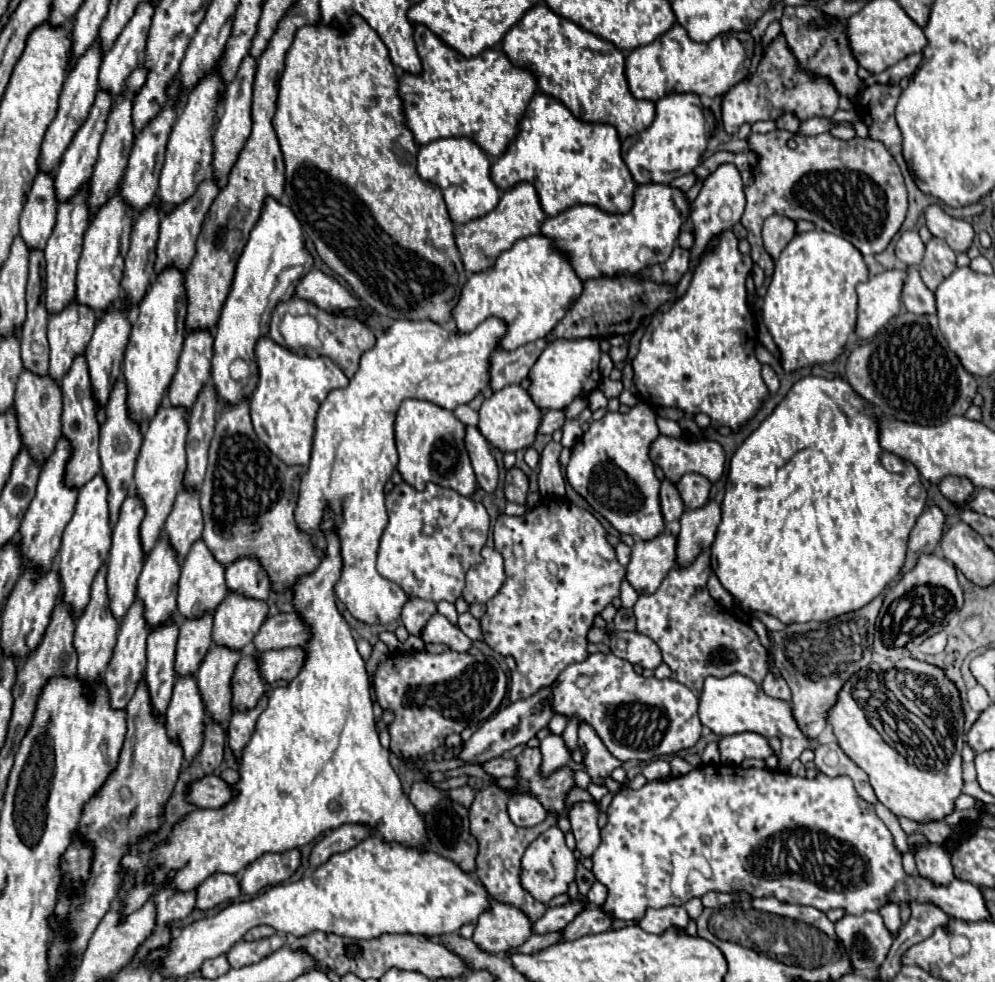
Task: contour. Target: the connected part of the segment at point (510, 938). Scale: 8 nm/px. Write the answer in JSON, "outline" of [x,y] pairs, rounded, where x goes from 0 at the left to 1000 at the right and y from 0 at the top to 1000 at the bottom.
{"outline":[[[493,918],[493,924],[479,936],[475,958],[491,968],[506,970],[526,962],[536,950],[536,938],[522,924]]]}

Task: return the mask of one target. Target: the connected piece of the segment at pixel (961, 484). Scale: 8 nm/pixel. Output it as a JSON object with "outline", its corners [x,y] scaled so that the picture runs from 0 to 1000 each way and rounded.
{"outline":[[[952,484],[946,492],[944,492],[944,498],[946,502],[958,510],[958,512],[966,512],[970,510],[972,506],[978,504],[980,496],[976,490],[972,490],[972,486],[960,486],[960,484]]]}

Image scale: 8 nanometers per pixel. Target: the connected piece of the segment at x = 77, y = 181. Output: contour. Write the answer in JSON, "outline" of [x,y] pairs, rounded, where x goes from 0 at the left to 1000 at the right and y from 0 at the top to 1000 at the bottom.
{"outline":[[[99,91],[97,99],[95,99],[95,107],[91,107],[91,115],[87,119],[87,123],[79,129],[79,135],[75,135],[71,148],[67,150],[67,156],[63,156],[63,164],[59,166],[59,172],[55,176],[55,192],[57,192],[57,203],[59,205],[65,205],[69,201],[73,201],[79,190],[83,186],[87,186],[87,182],[91,180],[93,176],[93,168],[97,164],[97,156],[99,156],[99,148],[102,148],[102,142],[104,142],[104,135],[108,131],[108,119],[110,119],[110,113],[112,113],[112,107],[114,107],[114,99],[112,95]]]}

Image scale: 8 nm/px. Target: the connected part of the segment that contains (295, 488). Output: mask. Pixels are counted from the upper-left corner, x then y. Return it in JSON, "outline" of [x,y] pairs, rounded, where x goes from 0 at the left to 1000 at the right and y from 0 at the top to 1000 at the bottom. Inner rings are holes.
{"outline":[[[242,408],[236,412],[224,410],[216,433],[216,445],[210,457],[210,476],[206,482],[206,490],[202,494],[202,510],[200,510],[204,518],[204,531],[206,531],[204,551],[208,553],[216,569],[224,575],[230,575],[244,565],[258,567],[264,579],[270,584],[272,598],[278,602],[282,602],[284,598],[292,598],[301,586],[315,581],[321,575],[319,557],[315,553],[315,547],[305,539],[301,539],[294,524],[296,514],[301,510],[301,490],[307,482],[309,482],[309,476],[286,474],[268,457],[264,449],[260,449],[250,427],[248,408]]]}

